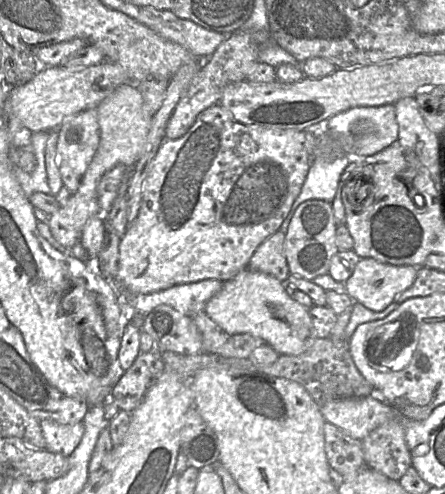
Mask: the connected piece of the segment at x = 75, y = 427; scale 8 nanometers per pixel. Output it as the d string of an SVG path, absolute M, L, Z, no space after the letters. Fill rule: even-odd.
M45 419L40 422L46 449L68 457L76 449L84 434L83 422L59 424Z

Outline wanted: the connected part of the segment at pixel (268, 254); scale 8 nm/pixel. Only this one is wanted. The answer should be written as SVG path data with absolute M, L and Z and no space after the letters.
M277 231L267 238L252 255L249 268L286 283L290 275L284 253L285 234Z

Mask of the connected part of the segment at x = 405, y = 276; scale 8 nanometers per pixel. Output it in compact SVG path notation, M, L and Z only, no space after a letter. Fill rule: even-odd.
M360 258L344 285L354 302L380 312L413 284L417 272L415 266L396 266L372 258Z

